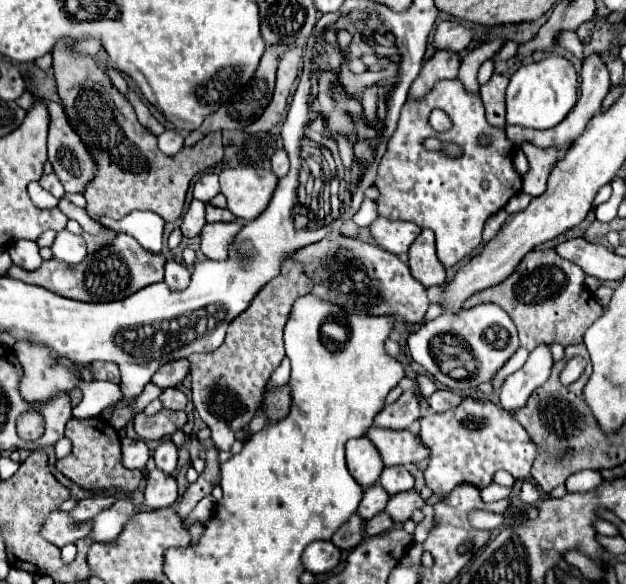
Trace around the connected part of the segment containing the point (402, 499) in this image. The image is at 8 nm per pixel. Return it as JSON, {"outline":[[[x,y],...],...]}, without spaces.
{"outline":[[[411,490],[411,492],[401,492],[401,494],[393,494],[387,502],[387,514],[393,518],[395,524],[403,524],[411,518],[413,510],[423,508],[425,500],[419,496],[419,492]]]}

